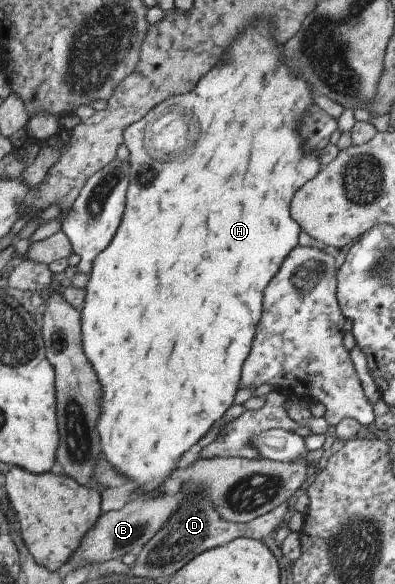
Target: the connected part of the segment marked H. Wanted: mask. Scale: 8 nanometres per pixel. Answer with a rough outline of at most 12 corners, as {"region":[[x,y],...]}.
{"region":[[269,20],[124,130],[83,343],[144,494],[233,404],[321,168]]}

